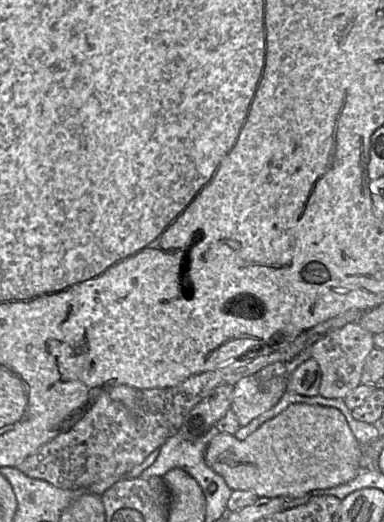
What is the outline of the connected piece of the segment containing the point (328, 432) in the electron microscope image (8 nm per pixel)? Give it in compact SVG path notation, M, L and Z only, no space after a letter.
M296 403L289 405L285 410L274 418L264 422L252 434L244 440L238 440L234 435L227 433L217 433L209 442L205 451L205 463L218 475L220 475L231 490L249 490L254 492L259 498L268 497L286 497L299 498L311 493L314 490L334 488L353 480L361 471L362 446L355 439L351 429L349 428L344 415L333 407L325 407L321 405L308 405L304 403Z

